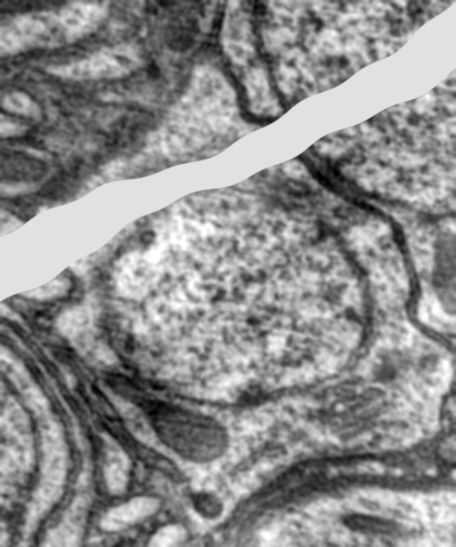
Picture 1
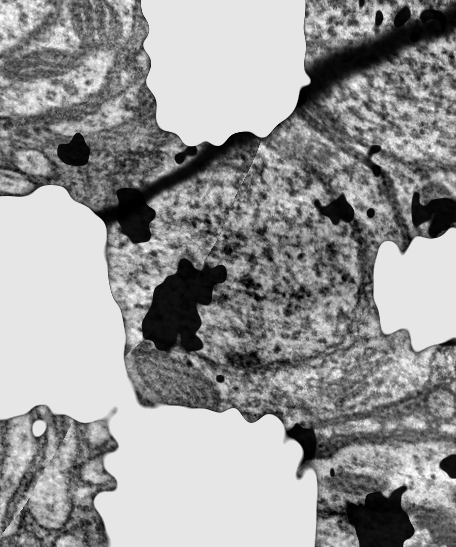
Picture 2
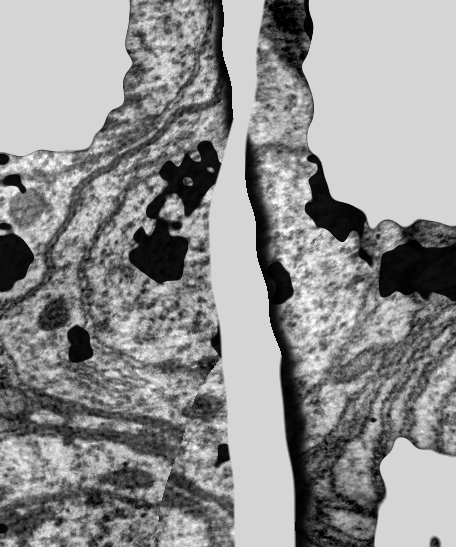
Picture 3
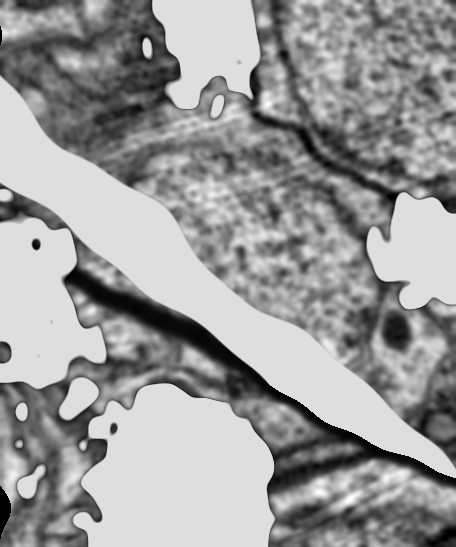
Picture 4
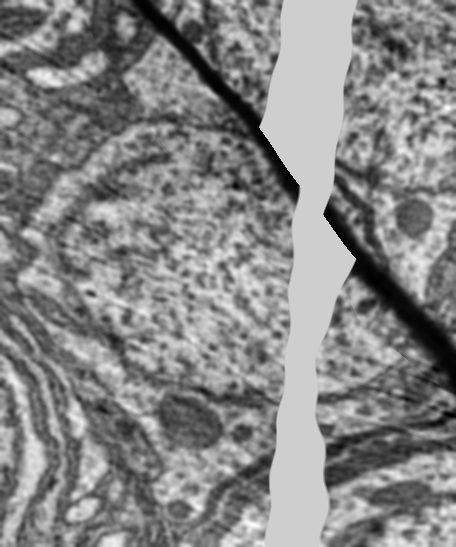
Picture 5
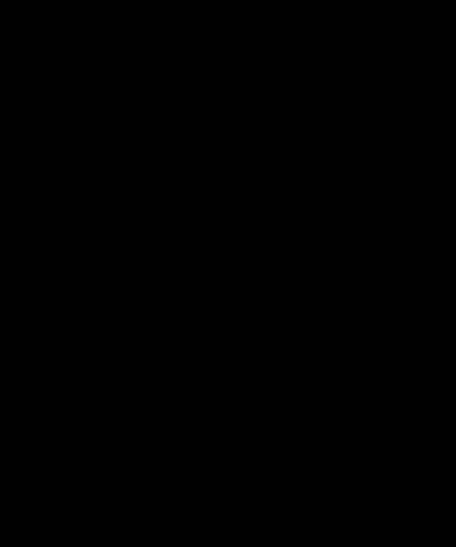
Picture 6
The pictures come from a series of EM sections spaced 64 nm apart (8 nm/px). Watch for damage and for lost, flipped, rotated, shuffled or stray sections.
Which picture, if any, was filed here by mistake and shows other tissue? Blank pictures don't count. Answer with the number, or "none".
none

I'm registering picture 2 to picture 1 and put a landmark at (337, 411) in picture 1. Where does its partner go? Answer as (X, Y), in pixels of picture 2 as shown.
(334, 378)

